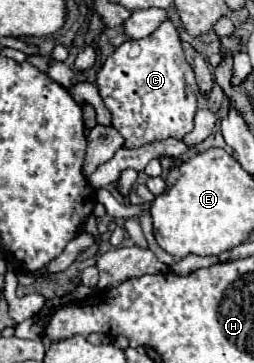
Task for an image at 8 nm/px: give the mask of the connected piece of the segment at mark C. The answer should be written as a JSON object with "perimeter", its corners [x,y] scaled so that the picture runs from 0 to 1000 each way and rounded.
{"perimeter":[[[650,55],[602,94],[555,110],[500,110],[476,127],[461,127],[445,149],[413,160],[413,176],[382,198],[374,237],[445,320],[437,347],[461,353],[469,369],[492,380],[492,397],[484,397],[492,408],[555,408],[587,391],[650,386],[650,380],[720,380],[760,358],[783,237],[768,220],[760,187],[736,176],[720,154],[705,88],[673,55]]]}

